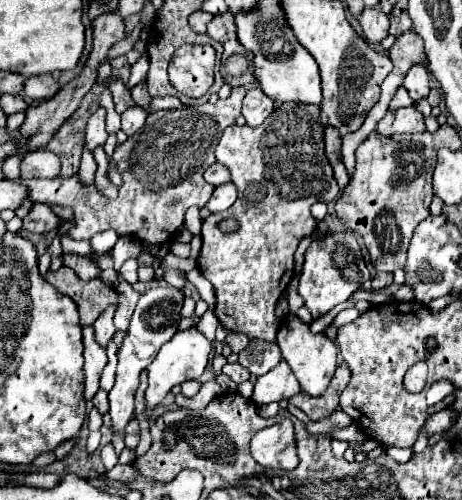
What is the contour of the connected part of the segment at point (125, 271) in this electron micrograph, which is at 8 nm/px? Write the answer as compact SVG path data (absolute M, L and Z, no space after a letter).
M132 258L132 260L126 260L126 262L122 264L122 268L120 268L120 276L122 276L124 280L132 280L132 284L138 282L136 272L138 272L138 262L136 262L134 258Z

